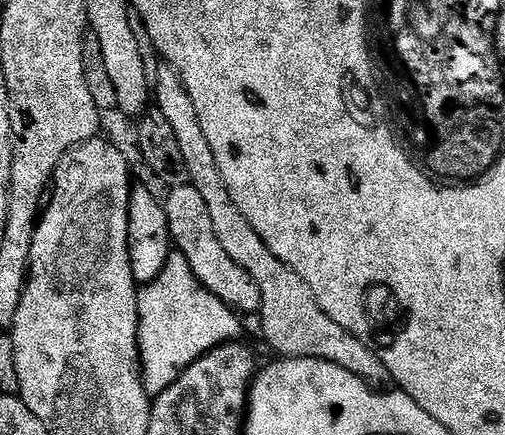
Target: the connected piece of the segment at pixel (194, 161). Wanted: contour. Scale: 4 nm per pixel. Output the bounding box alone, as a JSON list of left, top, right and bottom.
[153,63,381,383]

